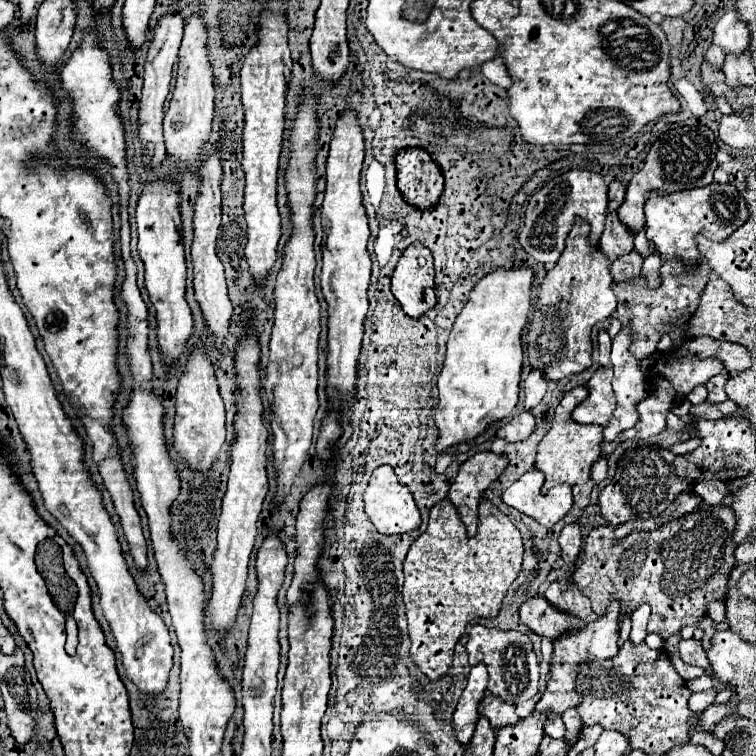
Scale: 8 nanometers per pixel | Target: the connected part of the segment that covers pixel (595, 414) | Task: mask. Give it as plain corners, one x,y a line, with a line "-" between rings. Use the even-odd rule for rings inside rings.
601,330
599,332
599,352
601,352
601,366
591,376
587,390
589,396
573,410
573,420
579,424
601,424
607,426
613,412
615,412
615,394
613,394
613,372
607,366
607,356
611,352
611,336

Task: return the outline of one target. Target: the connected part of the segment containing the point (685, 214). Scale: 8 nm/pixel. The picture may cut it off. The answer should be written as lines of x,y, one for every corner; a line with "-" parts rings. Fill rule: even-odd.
713,182
703,188
691,188
683,192
673,192
661,196
651,192
645,204
647,218
647,238
653,240
655,250
665,258
681,258
683,262
697,262
701,258
695,246
695,234
705,234
711,240
725,240
731,232
735,232
751,214
745,198
733,184

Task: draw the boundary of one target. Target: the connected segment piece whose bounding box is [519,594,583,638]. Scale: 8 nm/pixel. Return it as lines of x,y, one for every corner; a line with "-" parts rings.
541,594
521,604
519,616
529,626
531,632
537,632
547,638
557,638
567,630
579,628
583,622
575,616
567,616
567,612
559,612
557,608
551,608
551,604
547,604
547,598

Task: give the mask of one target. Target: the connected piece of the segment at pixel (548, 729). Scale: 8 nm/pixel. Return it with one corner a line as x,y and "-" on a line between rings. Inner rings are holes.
549,714
547,720
545,720
545,724
543,724
543,730
551,738
563,738
566,727
563,720
561,720
561,714

